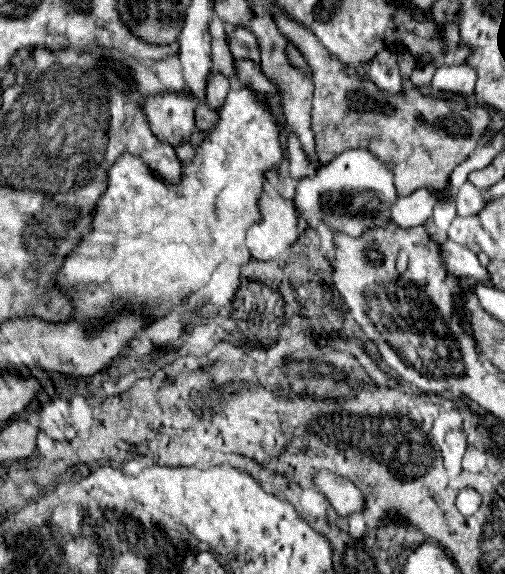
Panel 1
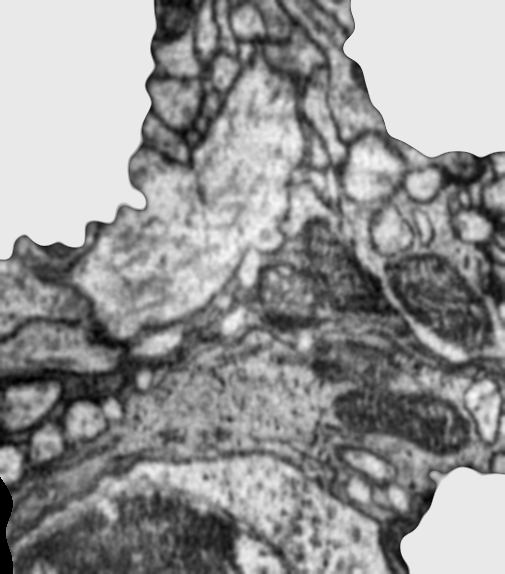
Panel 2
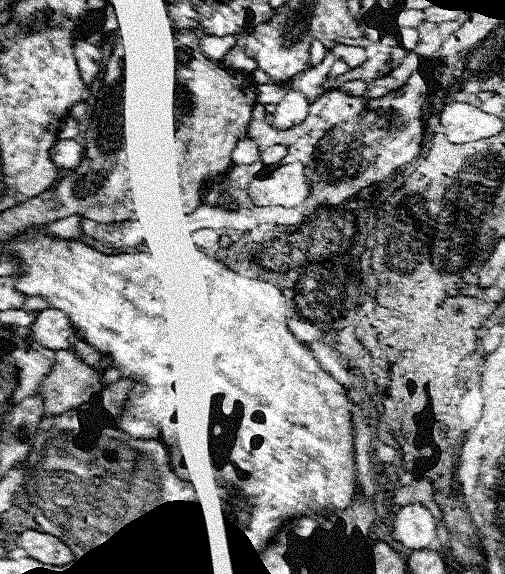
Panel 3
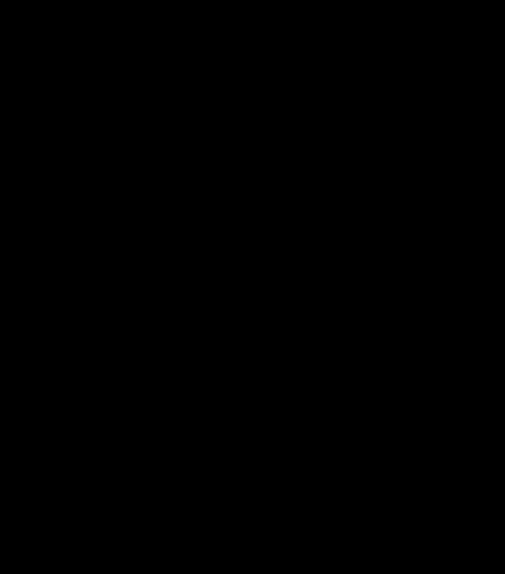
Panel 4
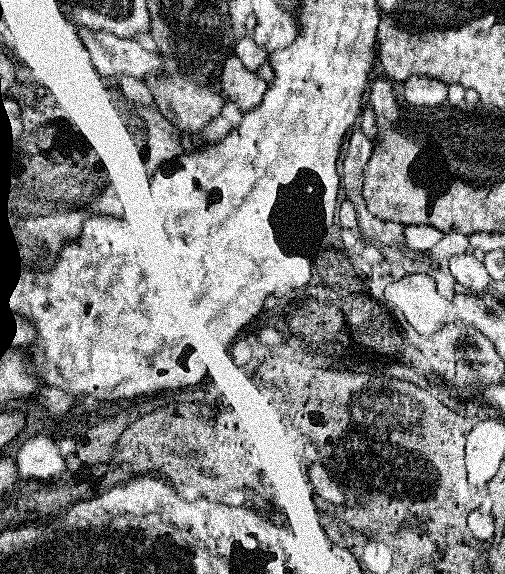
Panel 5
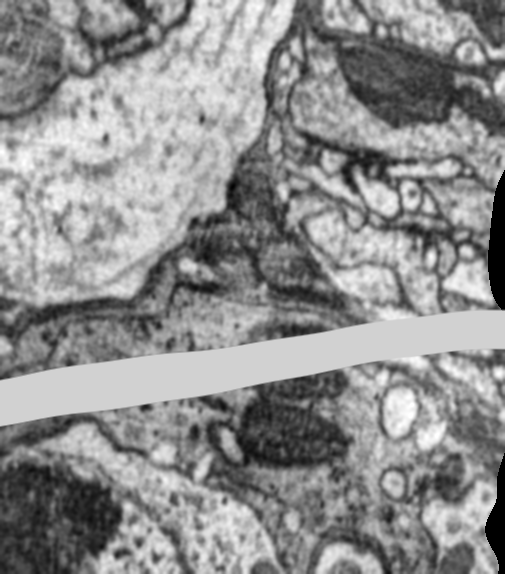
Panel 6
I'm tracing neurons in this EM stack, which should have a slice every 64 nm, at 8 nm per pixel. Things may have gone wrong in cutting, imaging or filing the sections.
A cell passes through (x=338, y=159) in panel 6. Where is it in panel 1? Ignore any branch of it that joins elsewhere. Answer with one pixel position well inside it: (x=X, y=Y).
(x=410, y=212)

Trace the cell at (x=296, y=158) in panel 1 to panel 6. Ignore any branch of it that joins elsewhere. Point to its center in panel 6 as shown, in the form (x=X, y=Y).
(x=274, y=139)

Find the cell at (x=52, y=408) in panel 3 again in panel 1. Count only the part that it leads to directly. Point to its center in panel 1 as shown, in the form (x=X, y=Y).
(x=173, y=117)

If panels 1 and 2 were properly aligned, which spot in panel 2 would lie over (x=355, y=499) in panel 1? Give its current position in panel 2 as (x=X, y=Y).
(x=396, y=474)

